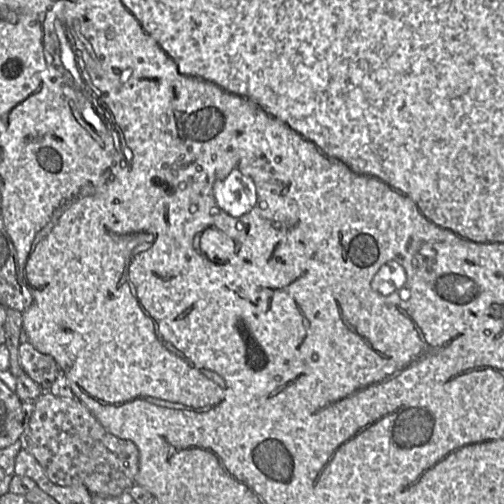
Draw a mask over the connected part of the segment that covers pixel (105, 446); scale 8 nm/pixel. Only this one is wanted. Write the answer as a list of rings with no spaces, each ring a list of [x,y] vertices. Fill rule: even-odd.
[[[43,391],[34,402],[34,411],[20,438],[21,449],[32,454],[49,480],[59,486],[84,485],[91,495],[115,497],[135,484],[139,453],[136,445],[104,429],[94,415],[77,398],[62,398]]]

